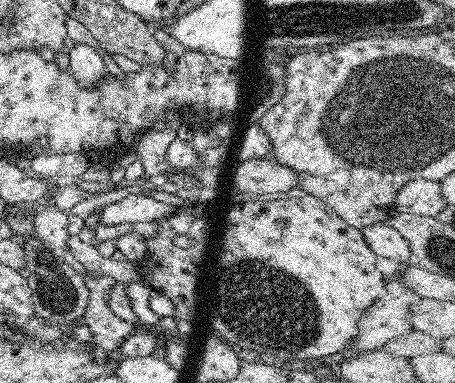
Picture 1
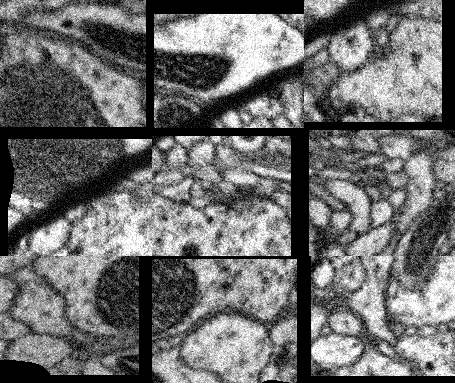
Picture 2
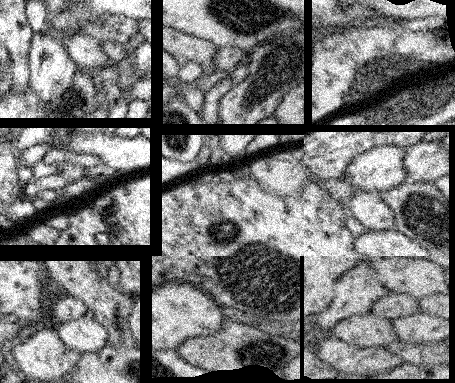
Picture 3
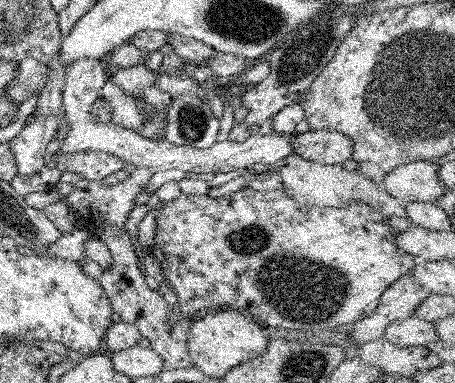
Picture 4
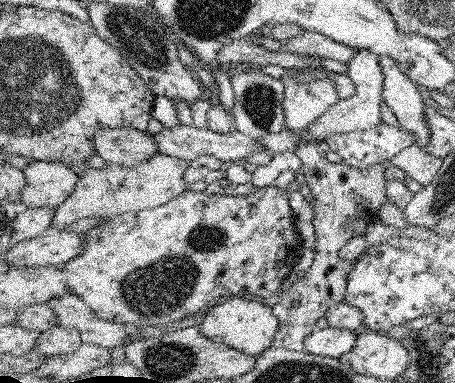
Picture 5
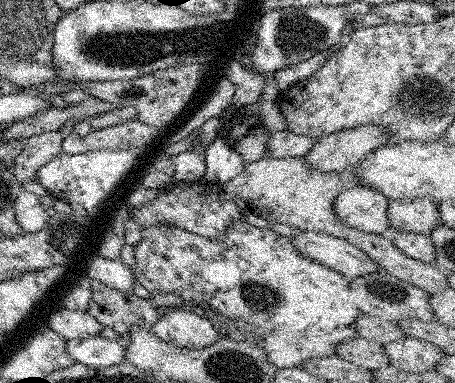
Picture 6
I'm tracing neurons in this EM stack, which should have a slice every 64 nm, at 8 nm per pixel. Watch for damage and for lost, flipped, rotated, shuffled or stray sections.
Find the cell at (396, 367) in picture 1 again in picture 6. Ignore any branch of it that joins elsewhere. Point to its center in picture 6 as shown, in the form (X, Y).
(366, 355)

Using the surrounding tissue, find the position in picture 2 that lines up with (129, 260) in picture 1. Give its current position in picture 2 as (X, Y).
(342, 241)

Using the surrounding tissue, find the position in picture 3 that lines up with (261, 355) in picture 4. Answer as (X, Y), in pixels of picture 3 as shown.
(210, 329)

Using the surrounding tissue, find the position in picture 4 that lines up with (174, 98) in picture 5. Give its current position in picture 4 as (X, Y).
(280, 101)

